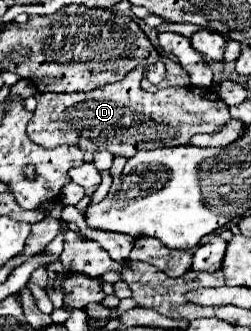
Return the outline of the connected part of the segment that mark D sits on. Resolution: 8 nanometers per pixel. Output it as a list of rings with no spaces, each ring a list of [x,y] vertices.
[[[133,69],[119,83],[89,93],[37,93],[37,109],[27,125],[27,135],[41,147],[77,145],[83,151],[109,151],[133,157],[137,151],[187,145],[197,133],[217,133],[231,119],[229,107],[213,89],[167,87],[147,93],[139,87],[143,73]]]

